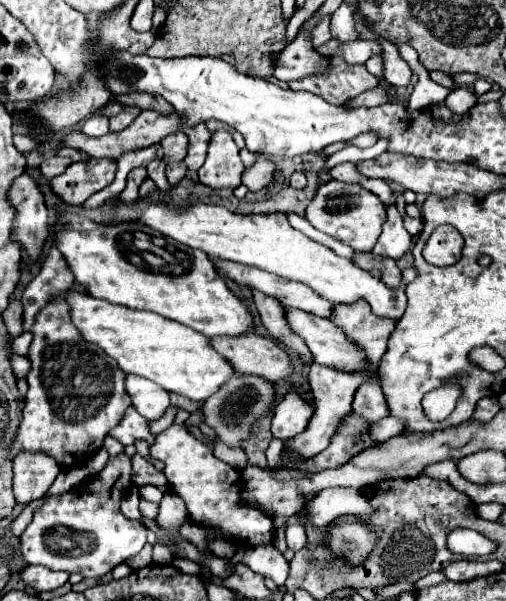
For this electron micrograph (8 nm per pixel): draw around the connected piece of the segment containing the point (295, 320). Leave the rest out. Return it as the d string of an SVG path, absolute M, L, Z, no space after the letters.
M288 307L284 309L284 317L286 317L290 329L306 341L316 363L332 365L334 369L342 369L342 371L364 371L366 369L362 349L352 345L352 341L348 341L348 337L344 335L344 331L340 327L336 327L330 319L322 319L322 317L316 317L314 313L304 313L302 309L288 309Z

